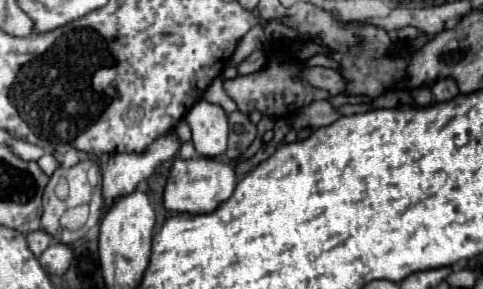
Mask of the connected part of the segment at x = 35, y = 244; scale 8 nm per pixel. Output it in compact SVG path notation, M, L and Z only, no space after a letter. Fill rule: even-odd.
M35 230L35 232L29 232L27 234L27 244L29 244L29 250L39 258L41 252L53 242L53 238L45 232L45 230Z

